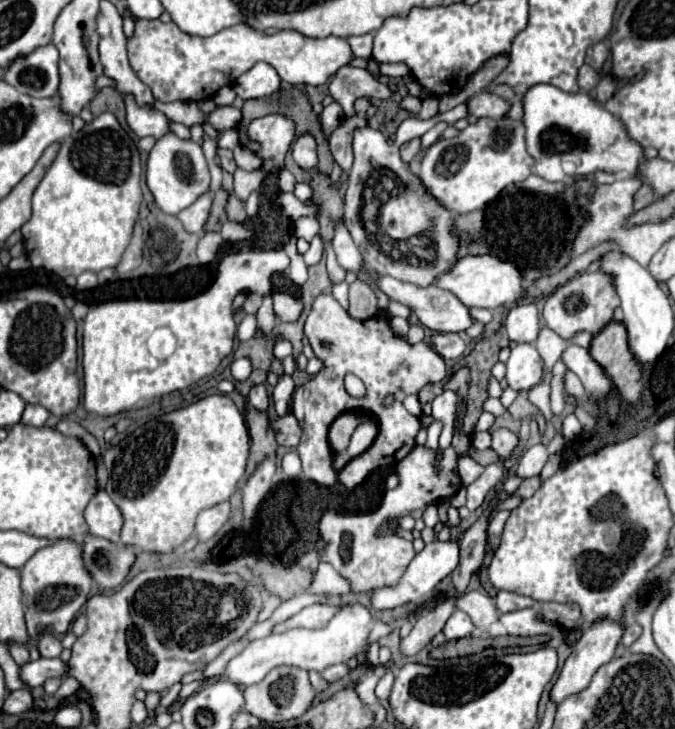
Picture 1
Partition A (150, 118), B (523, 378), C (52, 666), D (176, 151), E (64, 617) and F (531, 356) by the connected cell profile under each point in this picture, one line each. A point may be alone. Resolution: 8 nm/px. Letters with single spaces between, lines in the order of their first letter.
A
B F
C
D
E

